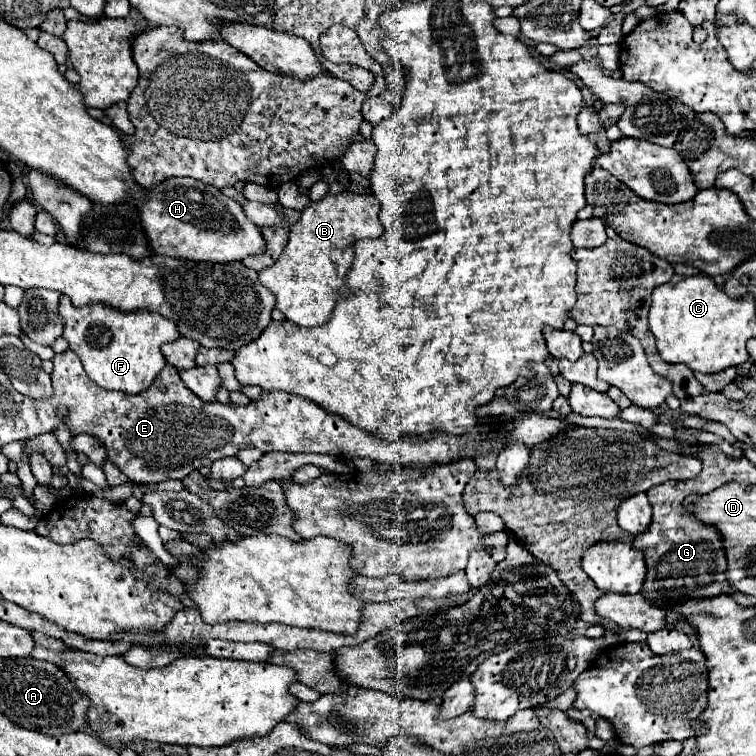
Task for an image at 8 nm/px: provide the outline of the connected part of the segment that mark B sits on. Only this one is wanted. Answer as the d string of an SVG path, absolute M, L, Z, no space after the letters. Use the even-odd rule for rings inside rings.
M339 193L325 195L317 203L309 203L299 221L289 231L289 243L273 267L259 273L259 281L275 299L277 309L295 325L317 327L323 325L335 303L337 295L349 293L345 275L353 265L353 245L365 237L379 237L383 227L379 223L379 201L373 195Z

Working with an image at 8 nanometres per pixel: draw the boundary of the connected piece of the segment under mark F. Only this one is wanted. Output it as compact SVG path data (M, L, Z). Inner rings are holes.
M63 295L59 301L59 315L63 317L63 337L67 339L69 349L79 355L87 377L103 389L127 395L137 395L153 383L159 371L167 365L161 355L161 345L179 339L173 321L149 311L121 313L101 305L75 309L71 299Z

